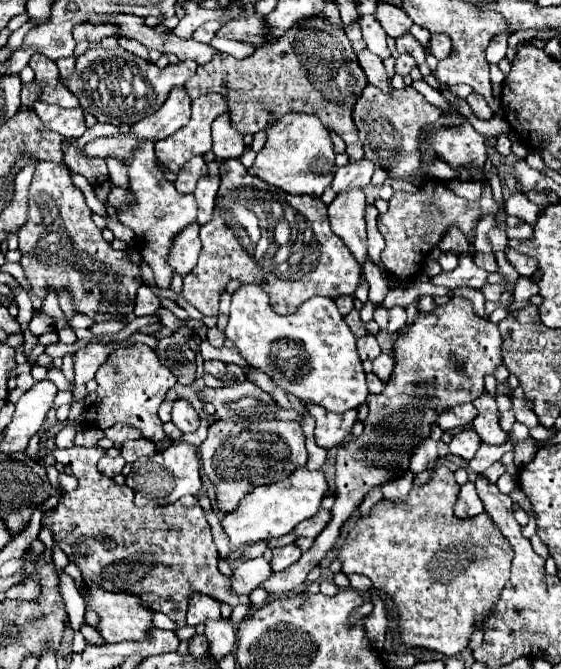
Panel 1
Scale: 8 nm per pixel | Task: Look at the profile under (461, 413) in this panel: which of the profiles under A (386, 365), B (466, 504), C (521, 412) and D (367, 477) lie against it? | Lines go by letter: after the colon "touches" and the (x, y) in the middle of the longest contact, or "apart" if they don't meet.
A: apart
B: apart
C: apart
D: touches (451, 407)

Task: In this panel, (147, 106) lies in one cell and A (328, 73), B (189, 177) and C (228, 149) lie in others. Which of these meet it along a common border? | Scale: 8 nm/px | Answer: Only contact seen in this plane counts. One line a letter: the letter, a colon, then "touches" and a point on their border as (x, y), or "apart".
A: touches (191, 77)
B: apart
C: apart

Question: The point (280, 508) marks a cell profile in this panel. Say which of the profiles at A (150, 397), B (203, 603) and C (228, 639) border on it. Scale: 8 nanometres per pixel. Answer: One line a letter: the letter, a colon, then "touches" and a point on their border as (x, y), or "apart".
A: apart
B: apart
C: apart

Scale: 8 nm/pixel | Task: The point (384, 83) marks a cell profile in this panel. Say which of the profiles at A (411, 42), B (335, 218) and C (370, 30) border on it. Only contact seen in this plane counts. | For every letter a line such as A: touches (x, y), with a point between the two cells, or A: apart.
A: apart
B: apart
C: touches (375, 54)

